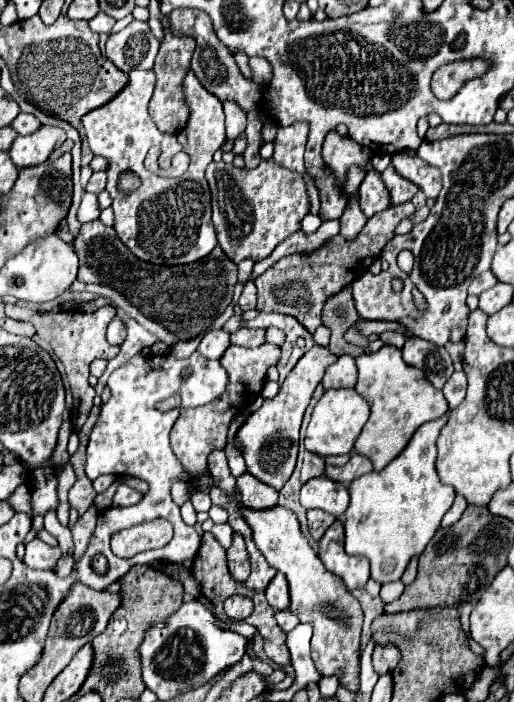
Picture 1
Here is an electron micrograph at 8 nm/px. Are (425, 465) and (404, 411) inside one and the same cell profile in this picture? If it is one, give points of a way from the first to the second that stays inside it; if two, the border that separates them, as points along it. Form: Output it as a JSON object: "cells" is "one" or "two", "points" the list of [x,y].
{"cells":"two","points":[[374,469],[381,471],[385,468],[389,462],[392,462],[401,454],[411,441],[413,434],[423,424],[438,420],[447,411]]}

